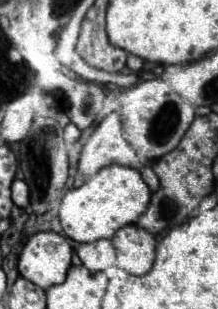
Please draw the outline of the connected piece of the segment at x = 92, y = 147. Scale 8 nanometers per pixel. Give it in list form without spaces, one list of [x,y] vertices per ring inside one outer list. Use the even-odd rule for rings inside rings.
[[[115,113],[107,115],[85,143],[79,157],[79,171],[83,175],[95,175],[101,167],[113,163],[125,167],[139,163],[135,149],[123,139],[123,123],[119,123],[119,115]]]

